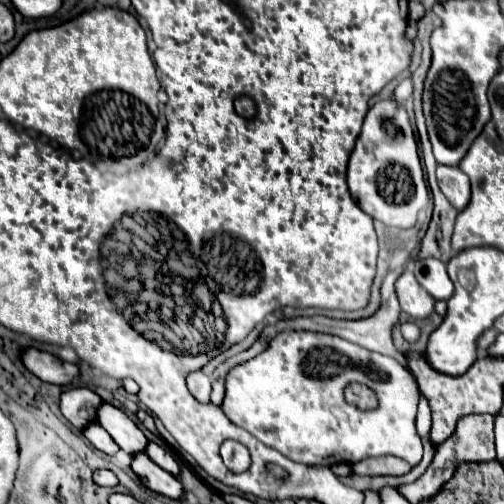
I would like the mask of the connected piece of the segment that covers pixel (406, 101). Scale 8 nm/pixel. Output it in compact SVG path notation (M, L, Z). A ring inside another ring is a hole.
M411 77L403 79L403 81L397 85L397 89L395 89L395 99L397 99L399 103L403 103L403 105L407 107L407 111L411 113L411 109L413 109L413 81L411 81Z

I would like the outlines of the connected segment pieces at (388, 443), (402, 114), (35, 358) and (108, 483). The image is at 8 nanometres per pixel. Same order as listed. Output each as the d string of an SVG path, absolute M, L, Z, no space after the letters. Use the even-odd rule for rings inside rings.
M281 331L265 351L227 373L221 409L235 425L295 463L331 467L335 463L393 455L415 467L423 457L421 437L415 429L417 401L419 385L415 377L395 359L371 353L337 335ZM349 383L363 383L373 389L379 397L377 409L349 411L344 397Z
M385 99L369 109L347 165L347 185L353 201L373 219L399 229L413 227L417 213L427 205L427 187L417 153L417 141L403 105Z
M33 347L21 349L21 361L35 377L53 385L69 385L71 379L79 375L77 365L61 361L59 357Z
M99 469L99 471L93 471L93 481L99 483L101 487L115 487L119 481L115 477L113 471L109 469Z

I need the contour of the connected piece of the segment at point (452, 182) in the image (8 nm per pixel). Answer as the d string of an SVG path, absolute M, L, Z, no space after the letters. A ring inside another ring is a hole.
M437 165L437 183L457 211L463 211L467 207L471 199L471 185L469 177L459 167Z

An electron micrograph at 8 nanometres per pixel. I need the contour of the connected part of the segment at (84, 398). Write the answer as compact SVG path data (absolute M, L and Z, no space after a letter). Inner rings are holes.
M71 387L71 389L65 389L61 393L61 413L65 415L65 419L77 427L79 431L83 431L89 423L95 423L97 421L97 407L101 407L101 397L91 391L89 387ZM89 405L93 405L93 413L79 413L81 409L85 411Z

